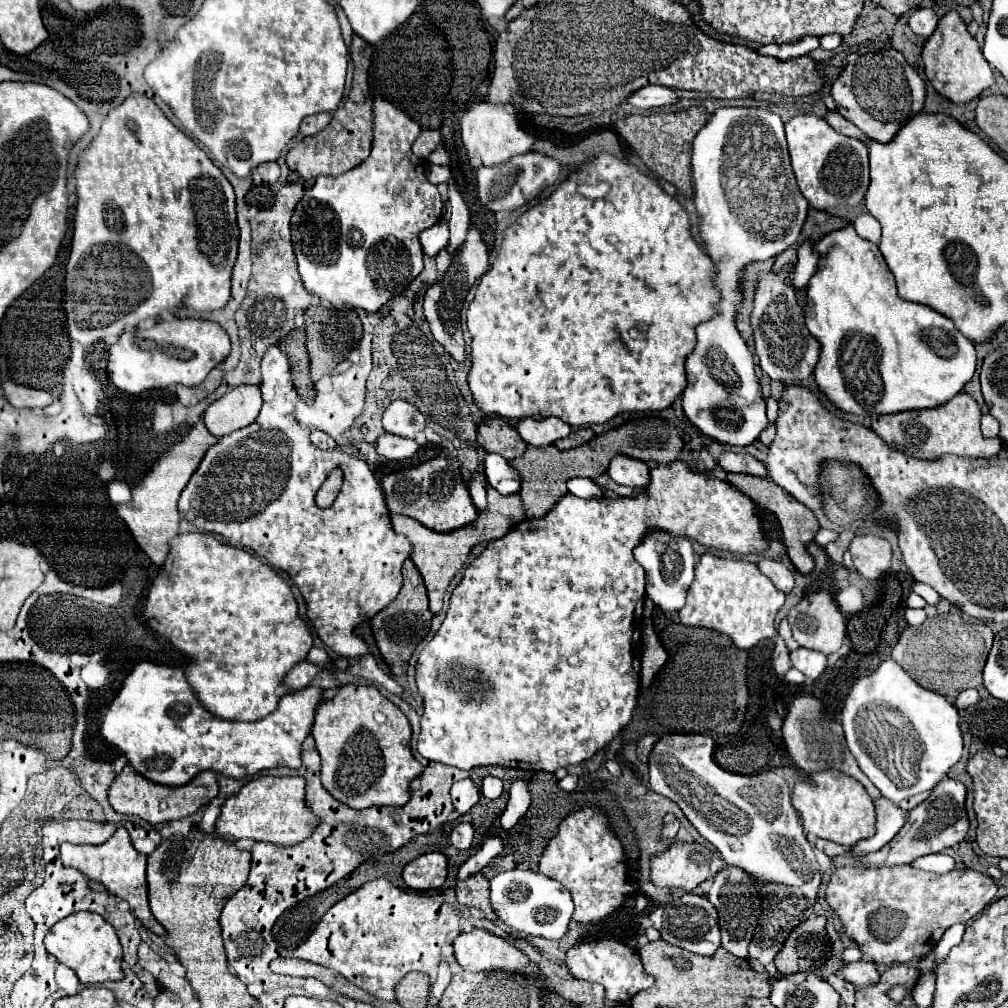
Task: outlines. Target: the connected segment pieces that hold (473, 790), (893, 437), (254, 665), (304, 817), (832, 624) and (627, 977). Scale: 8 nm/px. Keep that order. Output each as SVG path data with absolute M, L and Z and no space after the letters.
M469 778L459 780L451 788L451 798L453 798L453 810L457 814L465 814L465 812L469 812L477 804L479 788Z
M965 392L955 396L945 408L933 408L925 412L901 412L901 416L873 416L871 428L877 432L891 448L901 450L913 458L937 460L943 454L969 456L969 458L989 458L1001 450L999 438L983 438L981 428L981 408Z
M189 532L189 534L179 534L177 538L173 538L169 542L169 556L165 560L165 564L161 566L159 574L153 578L153 584L149 586L149 592L147 592L147 600L145 600L145 610L143 610L143 616L147 620L147 624L161 636L165 636L179 652L183 652L191 664L187 664L185 668L185 676L187 676L187 682L189 686L193 688L193 694L197 696L197 700L203 704L205 710L209 710L213 716L221 718L221 720L229 720L229 722L255 722L259 718L265 718L267 714L271 714L279 700L287 694L291 694L293 690L287 688L283 684L287 672L299 664L299 662L305 662L307 658L307 652L311 650L313 646L313 638L311 638L311 632L307 628L307 624L299 618L299 606L297 606L297 600L291 592L291 586L267 564L263 564L259 558L255 558L253 554L249 554L247 550L241 550L241 548L235 548L231 544L223 544L219 542L217 538L213 538L211 534L203 534L203 532Z
M259 776L247 782L235 796L229 796L215 822L215 832L223 838L249 838L289 846L305 840L317 826L317 818L305 808L305 778L301 776Z
M817 590L805 596L791 612L789 612L789 624L793 628L793 638L799 646L817 650L825 656L837 652L847 636L847 620L843 614L837 614L837 604L833 596L827 590Z
M606 938L591 941L591 944L573 946L571 950L567 950L565 964L567 964L569 972L575 978L601 984L605 988L605 998L611 1000L611 1002L631 1000L637 992L647 990L647 988L653 986L653 978L645 972L643 964L641 964L641 958L637 956L637 952L615 939Z

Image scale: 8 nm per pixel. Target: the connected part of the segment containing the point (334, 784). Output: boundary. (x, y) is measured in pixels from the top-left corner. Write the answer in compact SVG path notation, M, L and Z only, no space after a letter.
M343 684L315 714L313 738L321 756L325 790L349 808L401 806L409 800L409 782L419 776L421 764L409 748L411 724L373 684Z

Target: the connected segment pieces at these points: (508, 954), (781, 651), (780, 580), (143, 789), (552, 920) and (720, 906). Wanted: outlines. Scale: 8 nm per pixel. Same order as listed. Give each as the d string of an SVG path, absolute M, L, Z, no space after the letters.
M473 928L471 932L463 932L455 938L453 942L453 950L455 950L455 958L461 964L463 970L467 972L485 972L485 970L505 970L505 972L515 972L527 978L535 978L543 982L543 974L537 968L537 964L533 964L521 950L517 950L513 944L509 944L507 940L487 932L487 930L479 930Z
M781 642L779 646L775 644L775 650L773 650L773 668L775 668L777 676L785 676L785 672L791 668L789 650L785 647L785 642Z
M765 558L765 560L761 560L757 566L761 568L761 572L765 572L765 574L773 580L775 586L779 586L781 592L789 594L789 592L793 590L793 574L791 574L791 570L789 570L783 562Z
M127 764L109 788L109 804L119 814L135 814L149 824L161 824L161 822L171 822L171 820L195 814L199 808L207 806L217 794L219 794L219 784L217 784L215 772L209 772L209 770L201 772L189 784L171 788L171 786L153 784L151 780L137 776L137 772L133 772L133 768L129 768Z
M507 870L499 872L489 882L489 900L497 918L507 924L511 930L521 932L525 936L543 936L549 940L559 940L569 926L573 914L571 894L555 880L541 876L533 870Z
M727 866L725 870L721 870L713 878L705 896L715 906L717 914L719 914L721 946L727 952L733 952L739 958L747 958L747 946L749 946L749 940L755 932L757 920L759 920L759 914L761 914L761 900L757 896L757 888L755 888L753 880L749 880L749 876L745 876L745 872L741 872L739 868Z

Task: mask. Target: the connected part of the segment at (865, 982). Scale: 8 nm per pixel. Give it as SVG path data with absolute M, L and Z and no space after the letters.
M871 960L845 964L845 968L841 968L841 972L843 972L843 978L857 988L867 988L867 986L873 986L879 982L879 972Z

